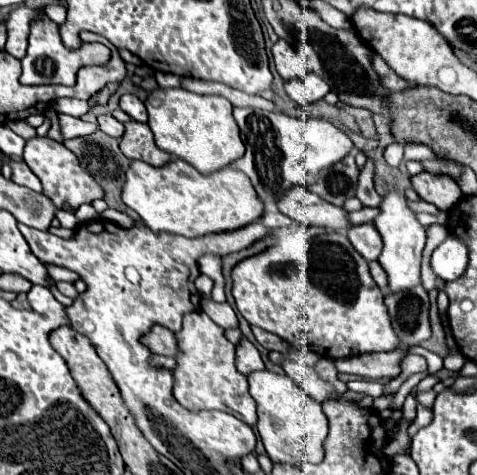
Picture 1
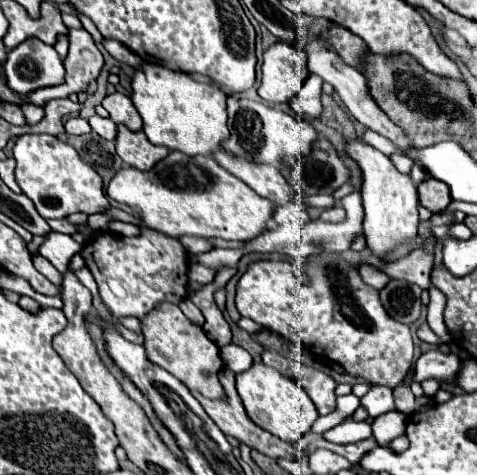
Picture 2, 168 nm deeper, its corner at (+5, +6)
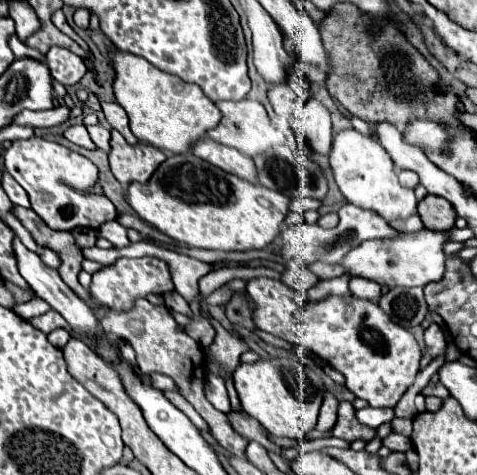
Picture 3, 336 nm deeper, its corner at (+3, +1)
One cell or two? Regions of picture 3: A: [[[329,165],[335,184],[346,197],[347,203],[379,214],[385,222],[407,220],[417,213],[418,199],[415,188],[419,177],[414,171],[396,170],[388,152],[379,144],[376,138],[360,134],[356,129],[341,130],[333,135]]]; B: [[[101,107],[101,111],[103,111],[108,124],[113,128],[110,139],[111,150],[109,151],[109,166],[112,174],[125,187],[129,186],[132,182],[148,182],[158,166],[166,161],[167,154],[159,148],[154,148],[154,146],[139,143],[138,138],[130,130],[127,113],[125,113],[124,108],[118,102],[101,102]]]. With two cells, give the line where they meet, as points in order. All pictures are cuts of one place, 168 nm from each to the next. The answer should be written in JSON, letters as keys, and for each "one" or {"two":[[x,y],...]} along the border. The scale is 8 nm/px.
{"A":{"two":[[396,170],[398,180],[403,185],[414,189]]},"B":{"two":[[113,129],[130,143],[139,143]]}}

